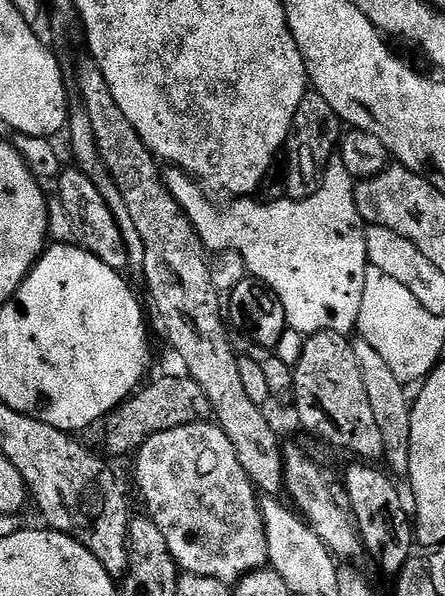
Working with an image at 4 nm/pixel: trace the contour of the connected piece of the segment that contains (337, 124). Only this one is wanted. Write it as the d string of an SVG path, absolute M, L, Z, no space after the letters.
M309 91L297 103L297 111L293 115L291 129L287 132L285 142L285 154L287 153L287 193L291 199L308 197L314 193L320 180L321 174L327 168L327 162L332 160L337 149L337 134L341 129L341 122L336 117L333 107L325 103L321 94Z

